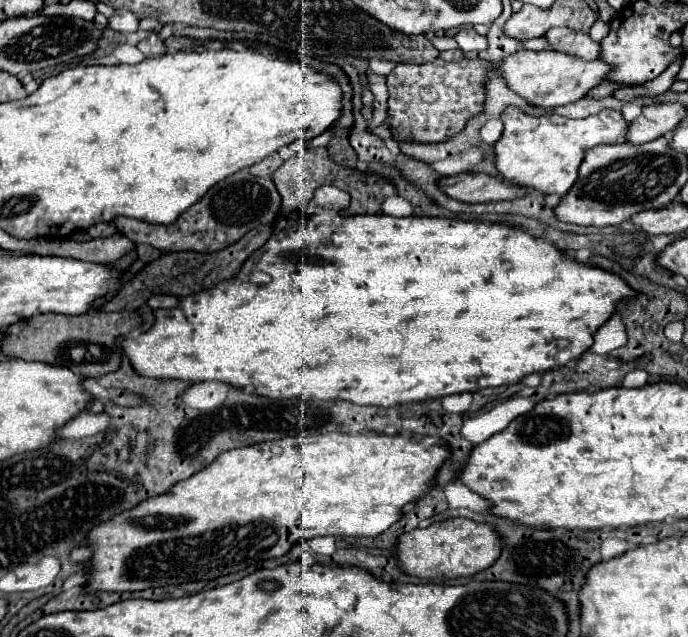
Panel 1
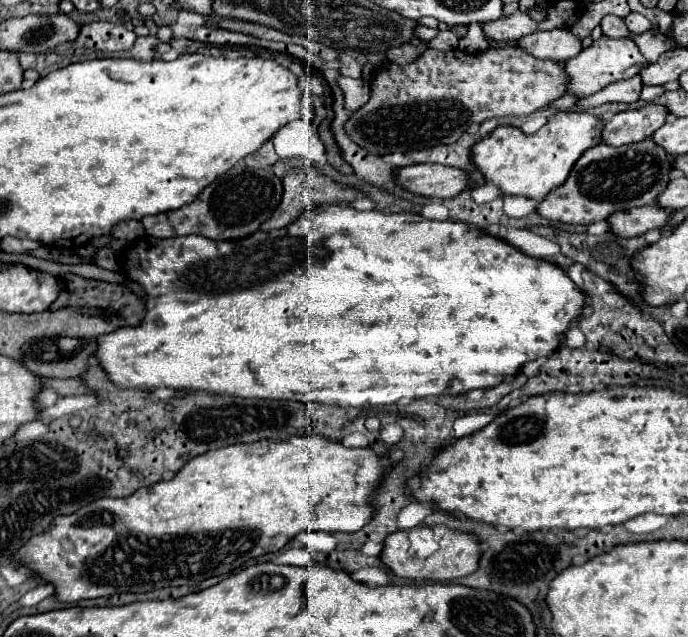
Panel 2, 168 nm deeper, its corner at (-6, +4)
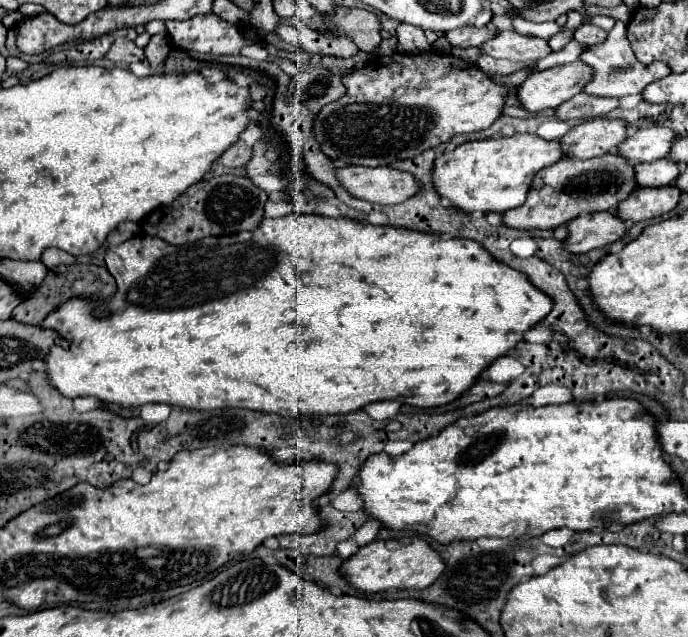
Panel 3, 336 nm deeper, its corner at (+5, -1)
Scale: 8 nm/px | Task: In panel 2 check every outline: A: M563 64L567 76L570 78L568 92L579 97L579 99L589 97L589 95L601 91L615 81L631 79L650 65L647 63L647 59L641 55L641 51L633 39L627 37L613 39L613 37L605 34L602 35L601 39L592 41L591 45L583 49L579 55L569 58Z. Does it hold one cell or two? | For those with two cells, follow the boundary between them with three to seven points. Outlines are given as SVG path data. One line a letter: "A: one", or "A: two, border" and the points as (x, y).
A: one

